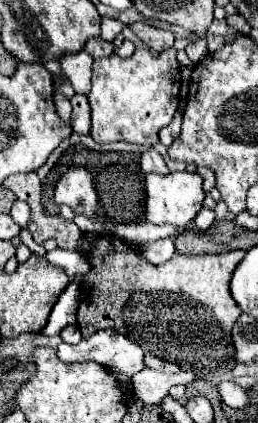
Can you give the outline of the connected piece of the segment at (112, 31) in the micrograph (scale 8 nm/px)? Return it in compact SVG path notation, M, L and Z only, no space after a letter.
M103 18L103 26L101 26L101 38L113 42L113 38L123 30L123 24L119 20L113 18Z

